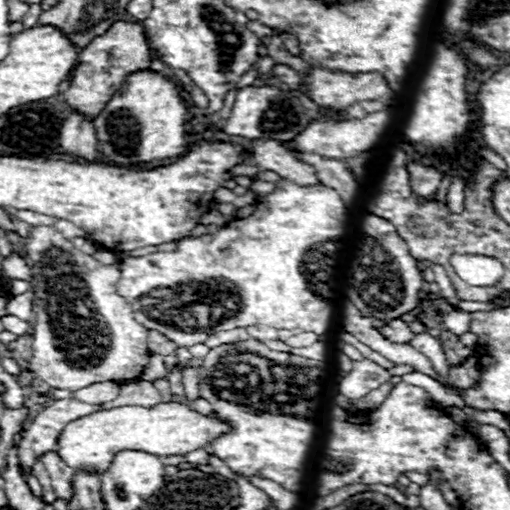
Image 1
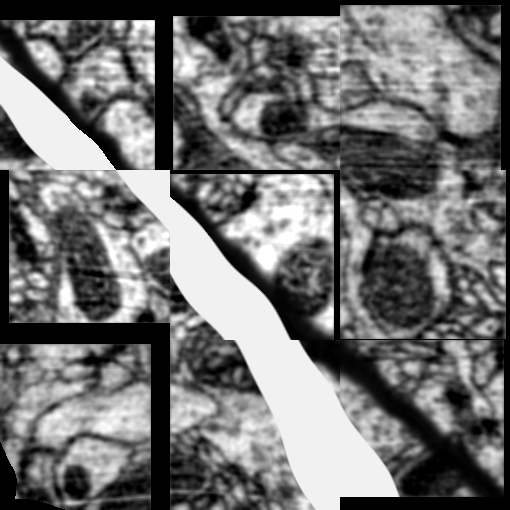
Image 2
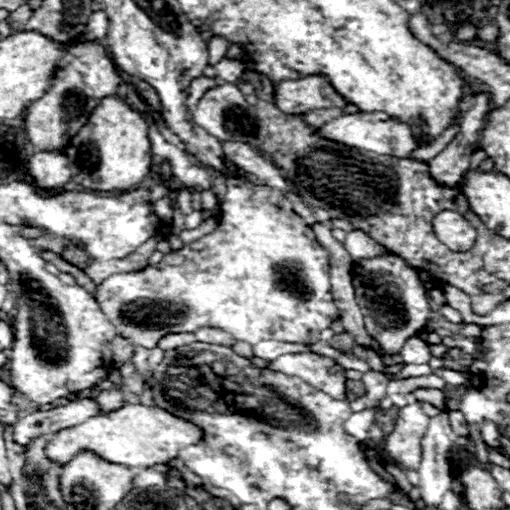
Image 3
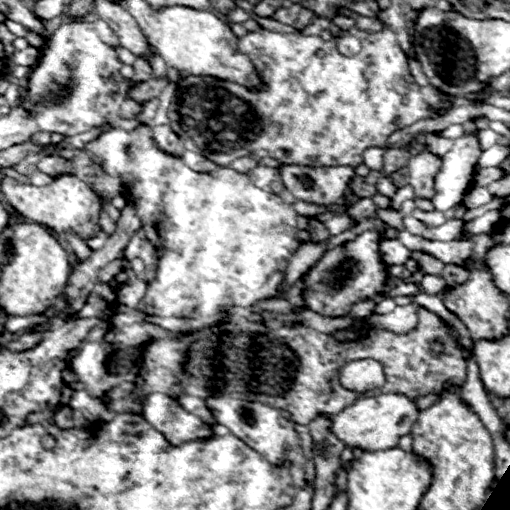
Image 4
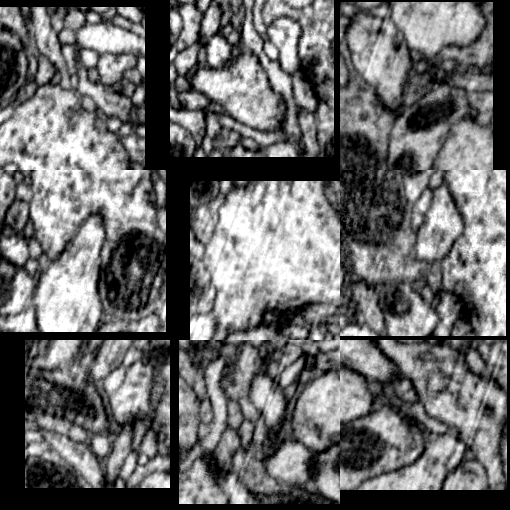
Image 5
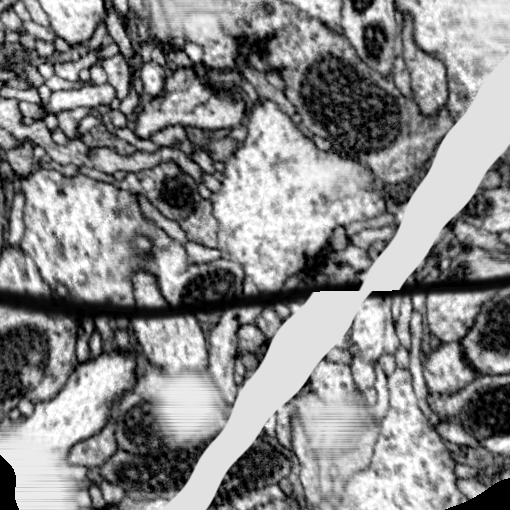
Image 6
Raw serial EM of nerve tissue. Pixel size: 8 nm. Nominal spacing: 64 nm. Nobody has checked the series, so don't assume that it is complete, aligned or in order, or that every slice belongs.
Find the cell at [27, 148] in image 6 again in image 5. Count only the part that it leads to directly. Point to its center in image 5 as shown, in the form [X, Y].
[45, 72]

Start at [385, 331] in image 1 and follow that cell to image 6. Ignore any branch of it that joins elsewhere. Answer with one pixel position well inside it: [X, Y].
[151, 78]

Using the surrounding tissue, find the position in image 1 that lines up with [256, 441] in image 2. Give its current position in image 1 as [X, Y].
[287, 456]

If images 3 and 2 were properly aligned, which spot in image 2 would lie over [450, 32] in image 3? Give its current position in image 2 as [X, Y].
[482, 26]

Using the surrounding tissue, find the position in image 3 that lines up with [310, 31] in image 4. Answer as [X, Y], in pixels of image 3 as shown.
[239, 501]

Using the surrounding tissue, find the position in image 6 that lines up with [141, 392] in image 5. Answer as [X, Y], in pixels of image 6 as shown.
[297, 420]

